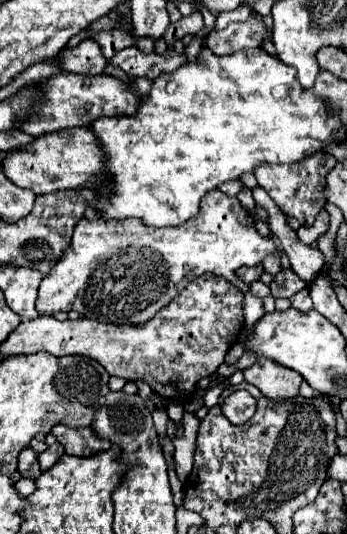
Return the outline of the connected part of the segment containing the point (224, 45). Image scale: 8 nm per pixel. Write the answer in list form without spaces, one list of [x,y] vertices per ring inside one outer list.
[[[250,17],[244,23],[230,23],[222,31],[212,31],[206,37],[206,47],[218,55],[230,55],[244,47],[260,47],[262,39],[270,37],[270,29],[262,23],[262,17]]]

